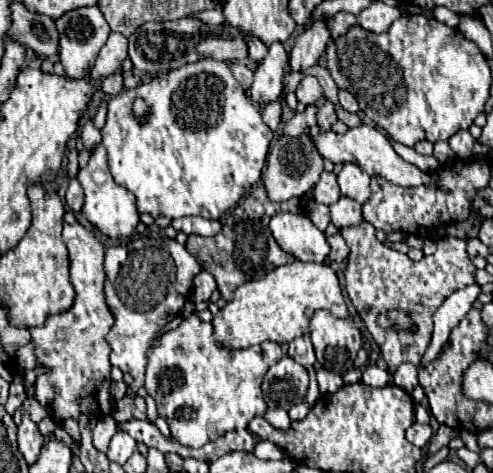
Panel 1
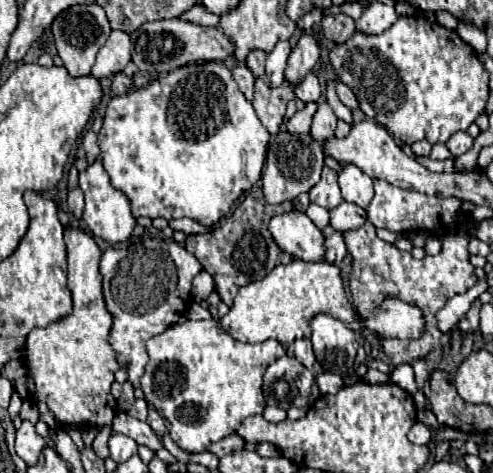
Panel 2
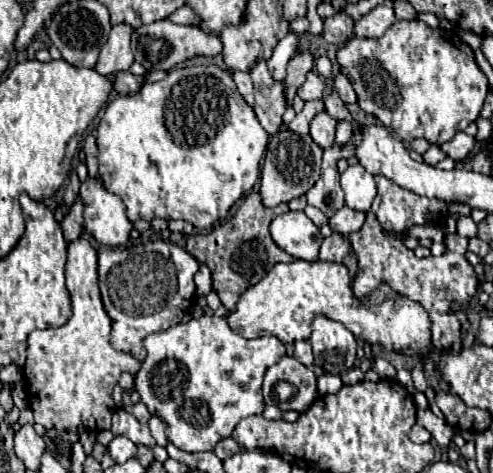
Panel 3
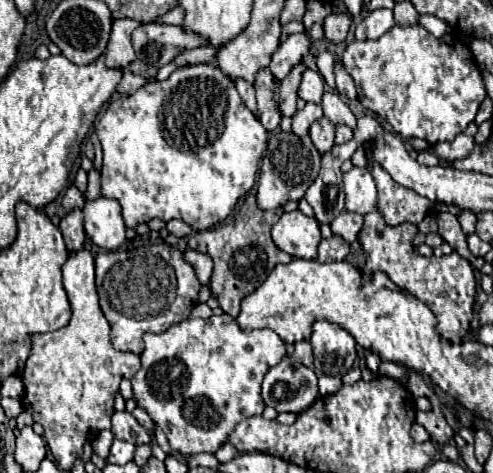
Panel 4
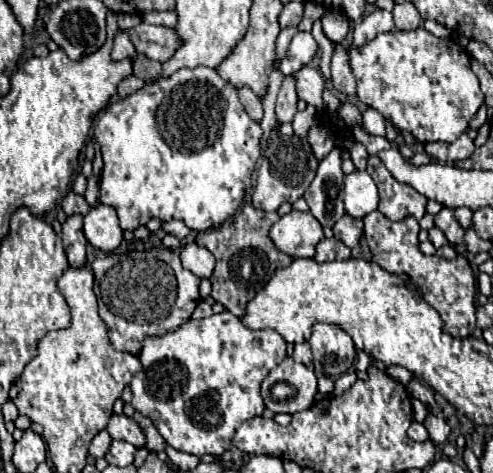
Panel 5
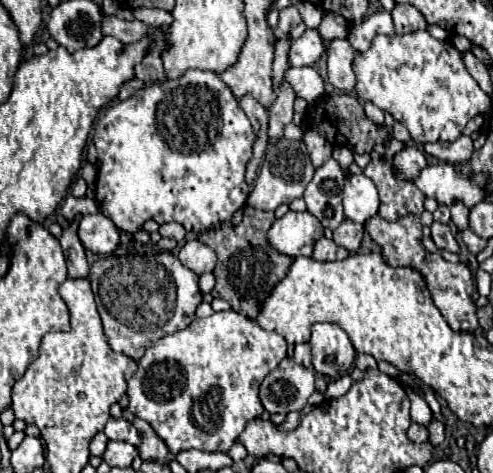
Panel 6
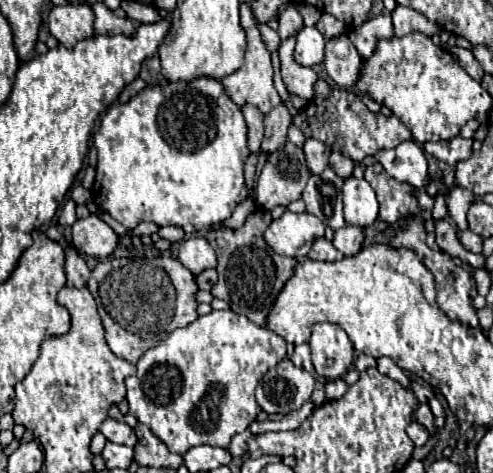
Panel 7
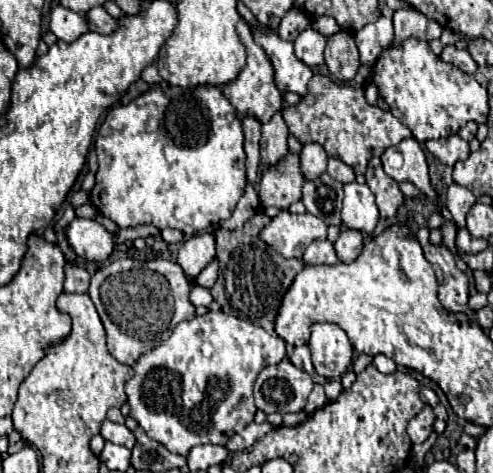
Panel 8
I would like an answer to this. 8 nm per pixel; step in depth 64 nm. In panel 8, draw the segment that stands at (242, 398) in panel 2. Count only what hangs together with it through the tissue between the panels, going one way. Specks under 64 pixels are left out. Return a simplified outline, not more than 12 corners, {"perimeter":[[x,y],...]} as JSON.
{"perimeter":[[222,310],[136,360],[130,416],[170,452],[226,446],[284,340]]}

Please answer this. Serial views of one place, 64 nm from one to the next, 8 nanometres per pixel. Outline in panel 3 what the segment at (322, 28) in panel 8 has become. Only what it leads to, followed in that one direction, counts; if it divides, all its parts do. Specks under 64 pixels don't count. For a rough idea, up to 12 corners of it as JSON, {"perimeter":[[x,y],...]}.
{"perimeter":[[340,12],[324,20],[322,36],[344,44],[352,36],[352,18]]}

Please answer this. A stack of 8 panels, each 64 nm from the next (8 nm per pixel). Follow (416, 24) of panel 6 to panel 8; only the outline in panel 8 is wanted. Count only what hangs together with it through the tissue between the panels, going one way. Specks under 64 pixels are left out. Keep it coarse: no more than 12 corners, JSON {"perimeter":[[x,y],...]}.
{"perimeter":[[394,12],[394,46],[408,38],[430,42],[442,26],[422,12]]}

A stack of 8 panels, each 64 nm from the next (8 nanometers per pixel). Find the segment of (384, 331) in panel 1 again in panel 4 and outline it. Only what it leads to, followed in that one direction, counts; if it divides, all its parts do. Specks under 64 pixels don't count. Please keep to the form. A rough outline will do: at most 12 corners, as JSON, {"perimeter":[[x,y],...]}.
{"perimeter":[[364,216],[364,272],[386,272],[428,304],[442,338],[470,330],[472,265],[456,252],[424,258],[416,224]]}

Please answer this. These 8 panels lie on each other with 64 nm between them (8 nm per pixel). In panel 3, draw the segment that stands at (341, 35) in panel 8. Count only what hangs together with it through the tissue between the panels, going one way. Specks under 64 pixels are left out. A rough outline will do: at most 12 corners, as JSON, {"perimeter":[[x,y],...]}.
{"perimeter":[[344,74],[336,76],[334,86],[346,104],[356,102],[356,92]]}

